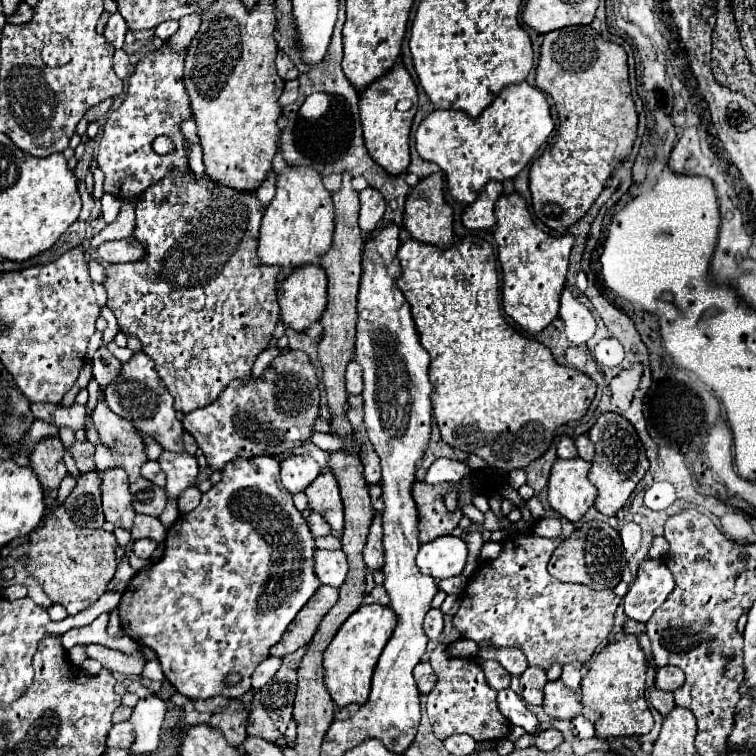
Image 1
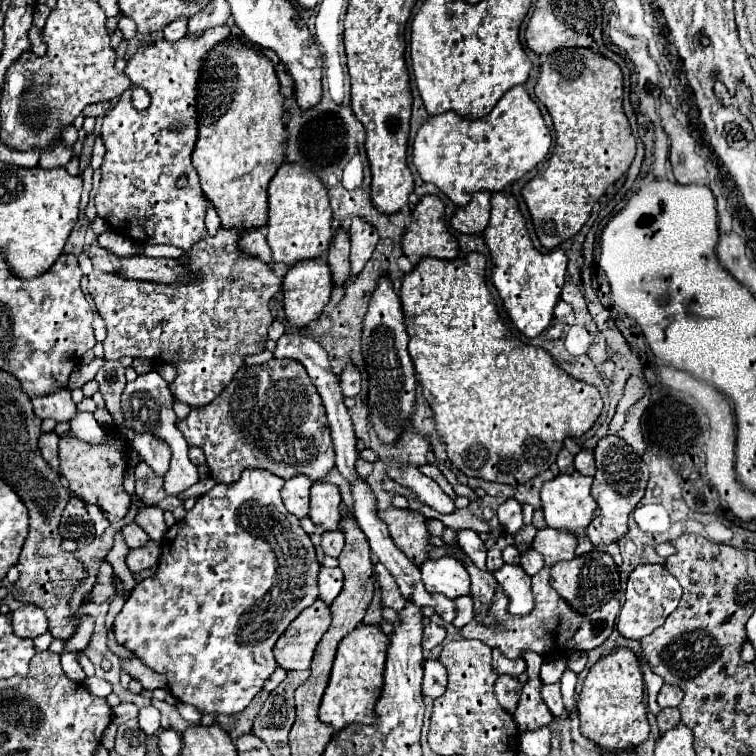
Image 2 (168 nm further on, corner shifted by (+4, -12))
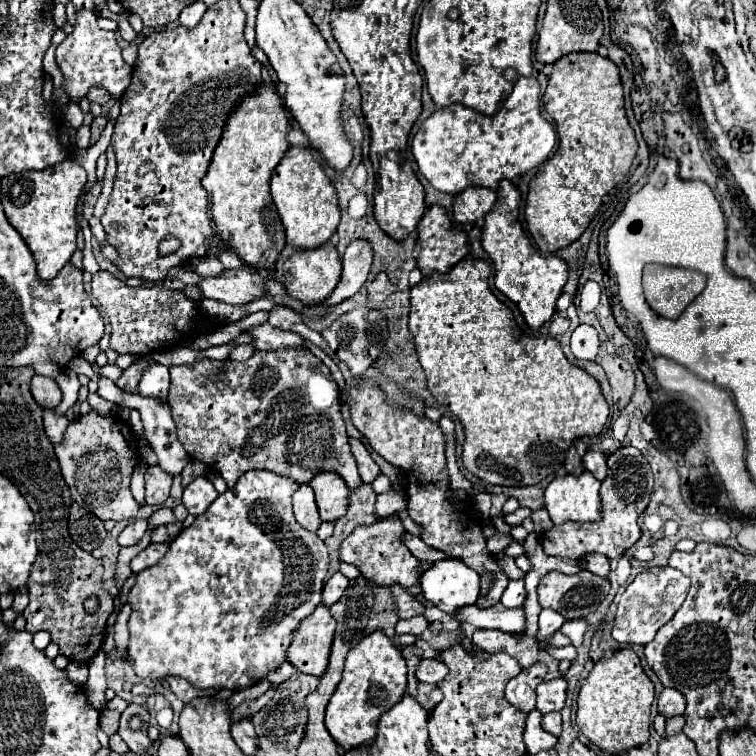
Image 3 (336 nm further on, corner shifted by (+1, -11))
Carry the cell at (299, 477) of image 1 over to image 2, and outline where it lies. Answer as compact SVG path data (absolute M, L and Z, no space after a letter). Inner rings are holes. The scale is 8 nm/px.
M296 476L286 480L282 488L284 506L296 518L306 518L310 512L310 498L308 498L310 486L312 486L312 480L308 476Z

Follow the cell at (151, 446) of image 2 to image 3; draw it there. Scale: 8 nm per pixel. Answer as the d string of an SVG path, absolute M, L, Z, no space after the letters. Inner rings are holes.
M96 363L92 365L93 370L99 375L97 393L99 396L111 401L115 404L123 405L129 408L135 408L141 415L141 421L143 421L143 439L153 447L157 459L159 459L159 467L169 473L169 475L177 475L183 471L183 467L189 463L189 455L185 453L183 445L179 443L177 439L177 431L175 431L175 423L171 419L171 413L169 413L169 407L167 403L157 403L155 399L145 399L139 394L126 393L116 386L110 379L102 377L99 373L99 367Z

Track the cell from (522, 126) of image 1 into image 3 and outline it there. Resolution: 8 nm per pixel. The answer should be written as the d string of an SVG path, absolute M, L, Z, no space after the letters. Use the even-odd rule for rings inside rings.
M513 69L505 71L505 77L513 83L513 91L497 113L481 115L477 111L469 111L467 107L455 103L455 105L437 109L429 119L423 121L423 125L415 133L413 157L419 165L419 171L435 189L445 191L449 195L459 195L467 187L479 187L479 185L497 189L501 179L513 179L513 177L525 175L527 171L539 167L543 161L547 161L547 157L550 157L557 143L557 135L554 126L541 117L537 79L517 75L517 71Z

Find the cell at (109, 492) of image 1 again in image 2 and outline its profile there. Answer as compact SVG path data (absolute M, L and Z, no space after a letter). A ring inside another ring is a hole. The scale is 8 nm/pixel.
M112 428L112 432L106 432L104 442L98 446L82 442L74 438L72 432L68 432L60 438L60 448L58 448L60 474L68 480L68 488L76 496L80 496L86 504L96 504L112 524L122 520L130 508L130 494L122 486L124 472L128 466L124 458L126 450L128 444L122 440L116 428Z

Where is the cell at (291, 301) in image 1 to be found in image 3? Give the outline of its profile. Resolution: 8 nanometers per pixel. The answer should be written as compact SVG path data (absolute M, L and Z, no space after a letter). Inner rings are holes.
M325 243L317 249L309 249L309 251L295 251L285 263L283 263L283 279L281 283L285 285L287 293L305 303L307 307L313 305L321 305L327 295L333 293L333 289L339 283L339 275L341 275L341 257L337 253L337 249L331 243Z

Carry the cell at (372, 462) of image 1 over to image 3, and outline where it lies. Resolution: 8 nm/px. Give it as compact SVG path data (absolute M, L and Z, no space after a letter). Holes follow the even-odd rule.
M349 439L349 445L351 445L351 453L357 461L357 467L359 467L359 475L365 483L373 483L377 479L377 475L381 473L377 463L371 459L371 455L367 453L365 445L359 441L359 439Z

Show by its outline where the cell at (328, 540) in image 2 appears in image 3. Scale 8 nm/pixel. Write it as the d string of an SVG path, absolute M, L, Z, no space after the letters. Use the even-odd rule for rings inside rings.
M397 515L383 517L371 525L355 527L355 531L339 547L341 561L355 565L367 579L375 581L377 585L399 583L409 589L417 585L421 579L421 573L417 571L421 561L417 561L417 557L413 557L413 553L405 547L405 541L403 541L405 533L407 531L403 527L403 521Z

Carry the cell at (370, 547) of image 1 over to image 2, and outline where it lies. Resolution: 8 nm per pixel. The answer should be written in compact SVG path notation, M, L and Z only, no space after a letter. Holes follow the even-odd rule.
M376 564L376 574L380 580L380 588L382 588L382 606L400 612L406 606L406 600L398 592L396 580L390 576L390 572L386 572L386 566L382 564Z

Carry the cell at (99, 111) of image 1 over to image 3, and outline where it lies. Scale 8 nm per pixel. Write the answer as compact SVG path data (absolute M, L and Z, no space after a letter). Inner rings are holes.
M93 87L93 89L87 93L87 99L89 99L89 103L105 105L105 103L111 101L111 95L109 95L105 89L101 89L101 87Z

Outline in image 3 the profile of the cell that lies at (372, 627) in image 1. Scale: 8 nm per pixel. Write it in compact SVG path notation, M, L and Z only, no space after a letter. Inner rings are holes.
M375 631L363 637L345 659L343 679L337 685L325 713L325 725L333 739L347 751L357 745L369 745L377 735L379 717L399 703L407 689L407 665L401 651L383 633Z

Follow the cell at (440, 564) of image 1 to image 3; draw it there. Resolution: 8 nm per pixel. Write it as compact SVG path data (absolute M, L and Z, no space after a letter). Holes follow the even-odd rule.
M459 559L433 563L421 577L423 597L445 613L455 613L479 597L479 573Z

